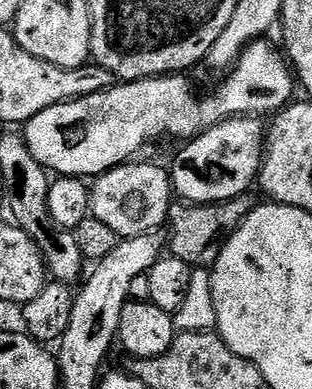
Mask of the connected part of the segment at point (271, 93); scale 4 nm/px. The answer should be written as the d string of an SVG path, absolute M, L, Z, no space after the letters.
M269 40L251 42L238 56L226 77L210 94L197 93L186 75L145 77L143 81L115 83L109 89L75 101L65 101L37 113L31 121L25 122L24 136L28 151L42 164L43 169L54 175L93 179L117 165L125 165L133 153L138 152L145 141L154 141L167 133L170 137L193 139L208 131L213 125L227 121L229 117L258 117L262 113L277 114L291 104L290 97L296 90L296 77L287 58L269 45Z

